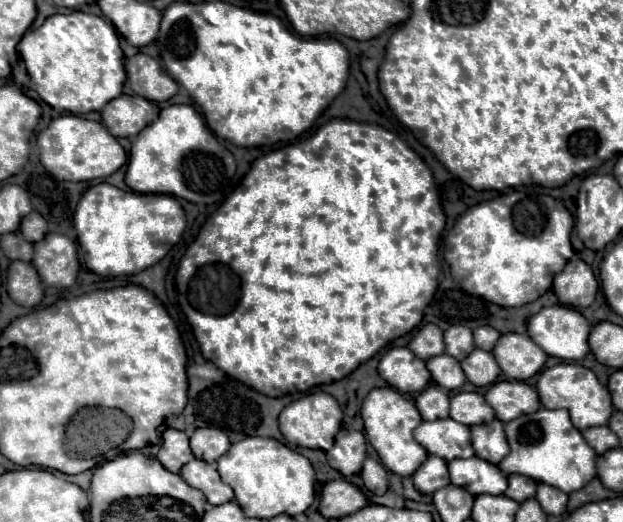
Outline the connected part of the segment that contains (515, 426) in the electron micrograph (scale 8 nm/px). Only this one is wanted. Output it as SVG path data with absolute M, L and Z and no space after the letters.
M537 410L505 424L511 452L501 460L501 472L525 474L535 482L557 486L567 494L583 488L595 476L595 450L583 440L581 432L569 422L565 410Z

